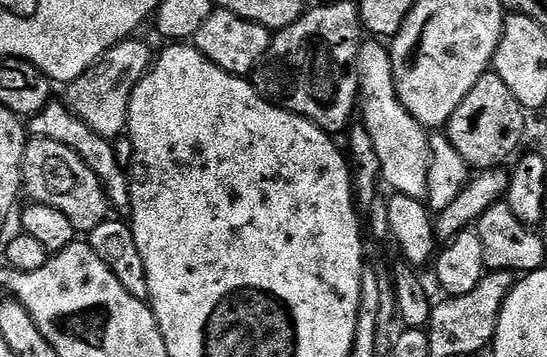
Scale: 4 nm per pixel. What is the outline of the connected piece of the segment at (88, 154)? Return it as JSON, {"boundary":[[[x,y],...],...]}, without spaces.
{"boundary":[[[49,102],[38,115],[31,117],[27,121],[26,127],[29,137],[37,140],[58,142],[62,146],[74,150],[78,154],[78,158],[82,158],[82,162],[100,180],[100,185],[104,188],[104,195],[108,197],[109,205],[113,209],[127,209],[130,204],[130,197],[128,195],[130,180],[126,175],[125,169],[120,168],[118,160],[115,158],[113,145],[105,137],[98,135],[94,130],[90,130],[90,126],[86,126],[84,122],[77,119],[65,103],[56,103]]]}

